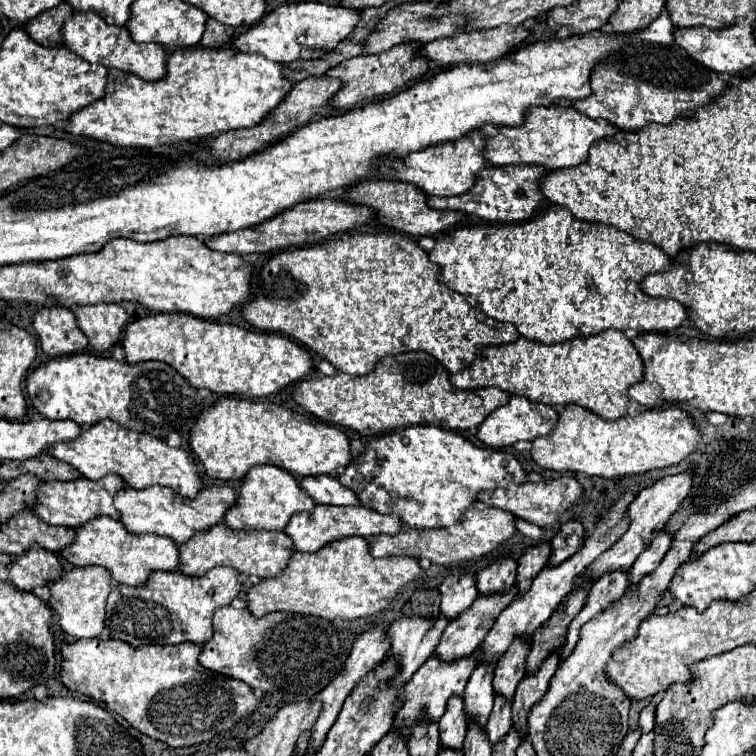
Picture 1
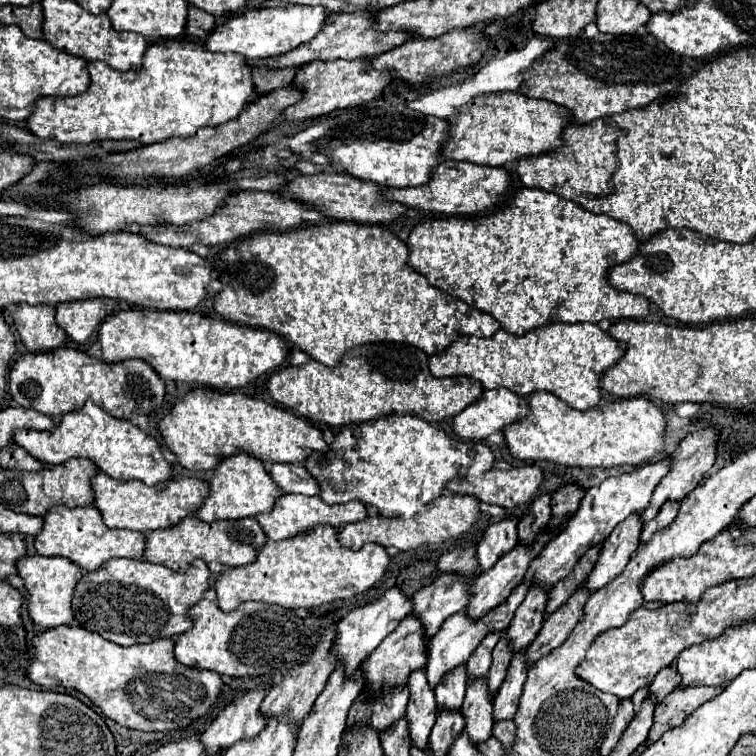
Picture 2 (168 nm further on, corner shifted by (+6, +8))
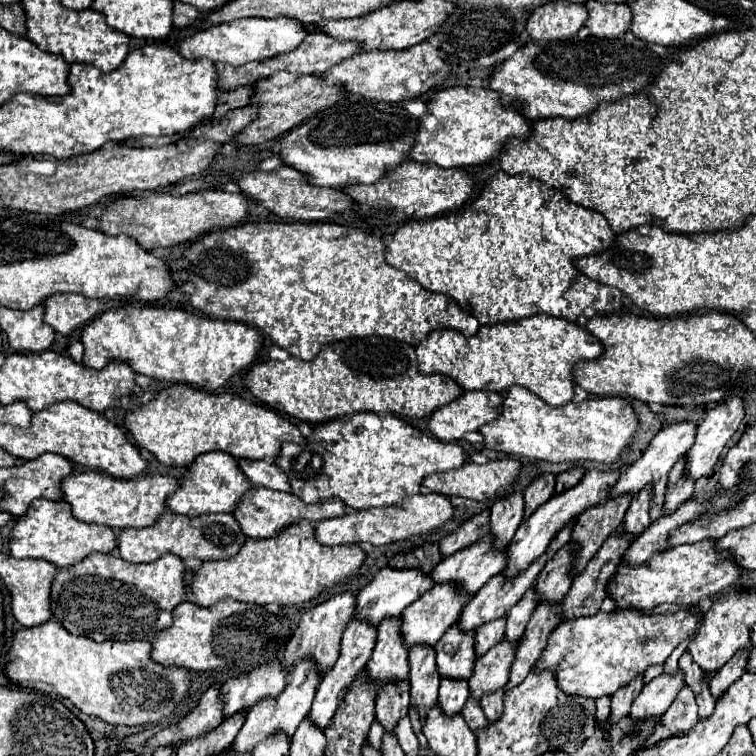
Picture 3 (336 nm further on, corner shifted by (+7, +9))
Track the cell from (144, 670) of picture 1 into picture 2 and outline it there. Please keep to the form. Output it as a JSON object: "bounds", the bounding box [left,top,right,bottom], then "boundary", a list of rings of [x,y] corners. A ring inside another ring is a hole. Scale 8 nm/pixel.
{"bounds":[28,626,224,732],"boundary":[[[58,626],[36,636],[34,652],[36,652],[34,662],[28,668],[28,676],[34,684],[44,686],[48,690],[56,686],[78,690],[84,696],[88,696],[104,712],[104,716],[116,720],[120,726],[142,732],[172,732],[190,726],[194,720],[206,716],[208,710],[216,706],[224,690],[224,680],[218,672],[182,666],[174,658],[174,640],[170,638],[160,638],[150,644],[134,644],[130,648],[122,648],[118,644],[106,642],[102,636],[82,626]]]}

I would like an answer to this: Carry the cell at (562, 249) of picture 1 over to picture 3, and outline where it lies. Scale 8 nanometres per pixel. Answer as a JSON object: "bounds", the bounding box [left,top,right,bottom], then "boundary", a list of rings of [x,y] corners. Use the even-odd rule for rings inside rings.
{"bounds":[385,171,623,325],"boundary":[[[497,171],[479,195],[467,201],[461,209],[429,219],[413,219],[401,225],[387,243],[385,261],[403,269],[425,289],[455,299],[461,309],[479,321],[479,325],[517,321],[537,313],[575,321],[585,309],[603,315],[615,313],[623,305],[617,287],[601,285],[573,267],[575,257],[601,253],[613,243],[613,239],[615,235],[599,211],[571,203],[559,189],[545,187],[533,177]]]}

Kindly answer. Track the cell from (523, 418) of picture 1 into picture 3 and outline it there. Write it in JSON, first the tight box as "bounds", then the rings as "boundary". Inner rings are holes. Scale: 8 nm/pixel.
{"bounds":[427,391,503,441],"boundary":[[[465,391],[453,403],[429,415],[427,427],[439,441],[457,441],[467,431],[477,431],[501,413],[503,397],[493,391]]]}

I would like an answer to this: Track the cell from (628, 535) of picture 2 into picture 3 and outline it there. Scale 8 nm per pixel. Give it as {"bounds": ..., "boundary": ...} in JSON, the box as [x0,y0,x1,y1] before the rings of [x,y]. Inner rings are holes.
{"bounds":[623,489,653,537],"boundary":[[[641,489],[641,493],[637,493],[637,497],[633,497],[627,513],[625,513],[625,521],[623,521],[623,531],[633,533],[635,537],[639,533],[643,533],[643,529],[651,523],[649,521],[649,503],[653,499],[653,493],[649,493],[649,489]]]}

